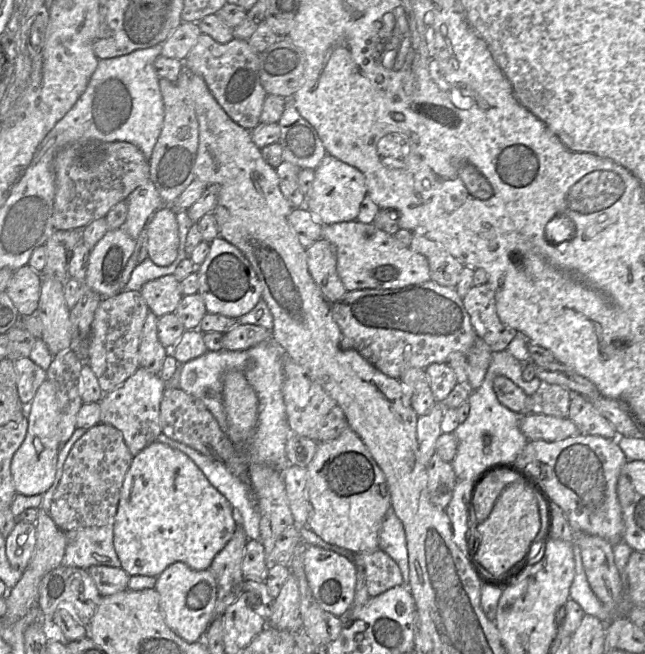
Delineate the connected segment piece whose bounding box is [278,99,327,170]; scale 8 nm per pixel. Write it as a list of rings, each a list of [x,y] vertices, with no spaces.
[[[292,99],[286,101],[278,125],[283,161],[315,170],[327,152],[316,130],[299,114]]]

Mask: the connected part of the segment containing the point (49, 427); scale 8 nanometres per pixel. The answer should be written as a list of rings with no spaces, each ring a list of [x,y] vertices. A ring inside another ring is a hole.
[[[46,379],[38,388],[28,407],[28,428],[25,439],[11,462],[11,474],[17,493],[25,496],[43,495],[52,485],[60,450],[58,401],[53,384]]]

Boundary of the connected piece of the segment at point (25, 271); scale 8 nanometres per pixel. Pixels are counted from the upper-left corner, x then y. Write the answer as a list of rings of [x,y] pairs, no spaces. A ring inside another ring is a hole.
[[[25,265],[13,272],[6,293],[20,316],[36,314],[41,294],[42,274]]]

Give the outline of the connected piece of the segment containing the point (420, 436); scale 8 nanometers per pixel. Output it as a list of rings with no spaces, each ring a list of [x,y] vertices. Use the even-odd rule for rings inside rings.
[[[436,402],[431,411],[419,416],[417,419],[417,441],[419,447],[419,461],[426,466],[436,453],[436,442],[441,432],[441,421],[444,416],[445,406]]]

